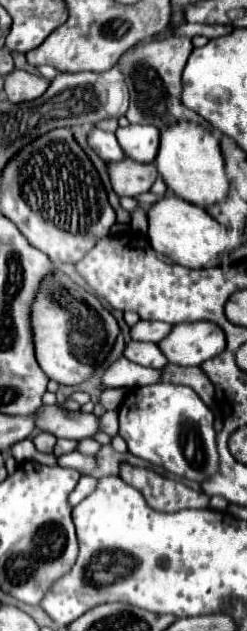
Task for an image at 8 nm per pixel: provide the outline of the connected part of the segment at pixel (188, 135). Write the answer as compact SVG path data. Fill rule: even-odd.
M180 120L160 132L156 168L158 174L164 178L168 190L196 206L204 208L208 206L208 202L218 202L228 194L228 176L224 170L224 154L220 148L220 140L196 122Z

